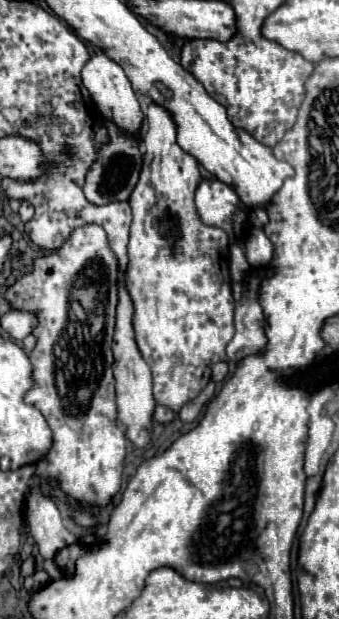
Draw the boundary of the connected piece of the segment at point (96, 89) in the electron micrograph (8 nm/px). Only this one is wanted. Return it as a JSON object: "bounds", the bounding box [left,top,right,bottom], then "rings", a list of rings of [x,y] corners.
{"bounds":[81,50,143,132],"rings":[[[101,50],[95,52],[87,60],[87,64],[85,64],[83,72],[81,72],[81,78],[83,78],[83,86],[91,94],[91,100],[95,102],[99,112],[103,116],[107,116],[107,120],[115,120],[115,124],[123,124],[123,128],[139,128],[139,132],[141,132],[141,126],[143,126],[141,104],[137,100],[137,94],[135,94],[129,78],[125,76],[123,68],[115,60],[111,60]]]}

